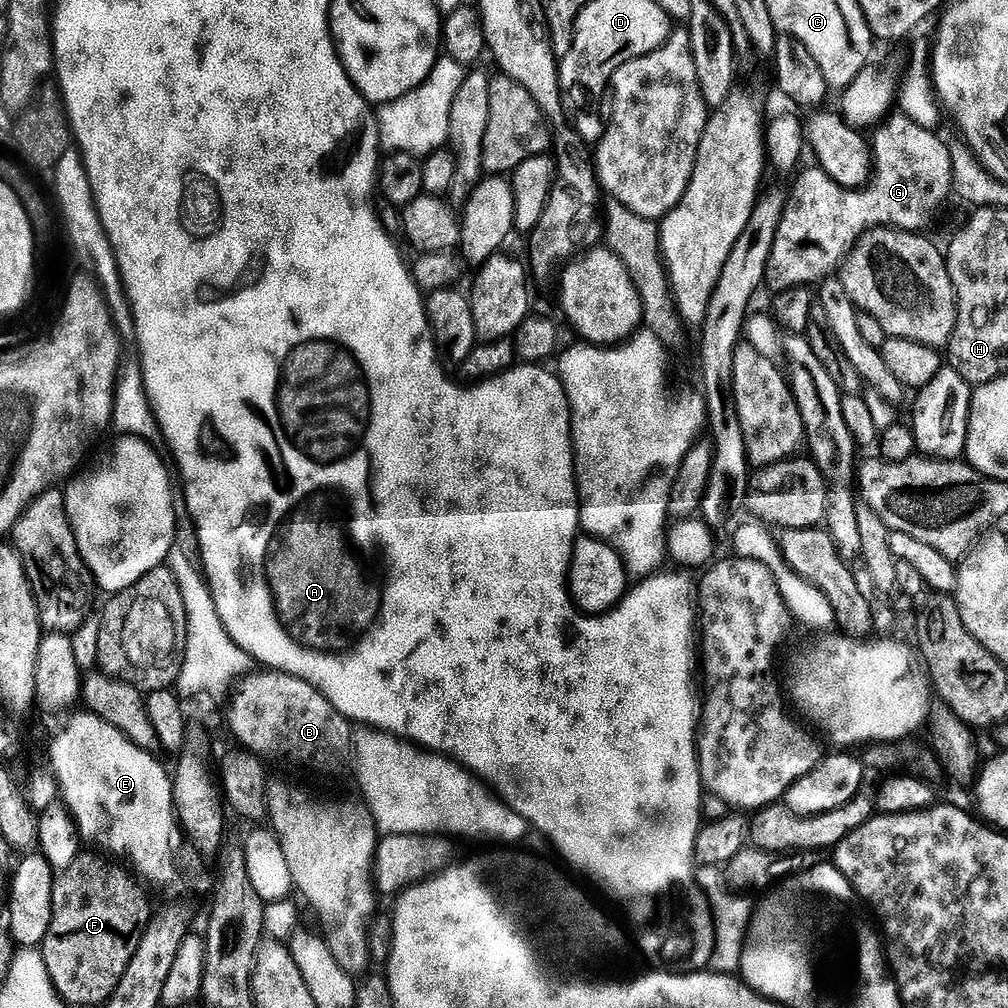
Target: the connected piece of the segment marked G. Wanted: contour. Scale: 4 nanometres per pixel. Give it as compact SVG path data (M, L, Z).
M892 114L887 117L875 129L875 138L871 141L871 152L874 157L874 173L871 175L870 183L857 190L843 188L838 182L834 181L825 173L821 171L819 167L812 166L808 168L796 181L792 184L792 193L786 196L784 200L784 213L782 214L782 222L778 222L778 230L776 231L776 237L774 238L774 246L770 250L770 258L768 259L768 269L764 275L767 287L772 287L773 293L785 292L786 289L799 288L803 286L812 286L817 282L823 281L826 277L835 273L839 269L840 265L844 263L845 257L848 256L848 251L853 247L857 240L864 235L871 228L877 228L879 226L887 226L891 229L897 229L905 234L920 234L925 231L924 227L935 218L940 212L940 207L948 200L948 195L953 195L953 181L952 181L952 149L948 144L944 145L939 140L937 133L931 128L923 128L918 125L917 122L911 120L910 117L903 114Z

